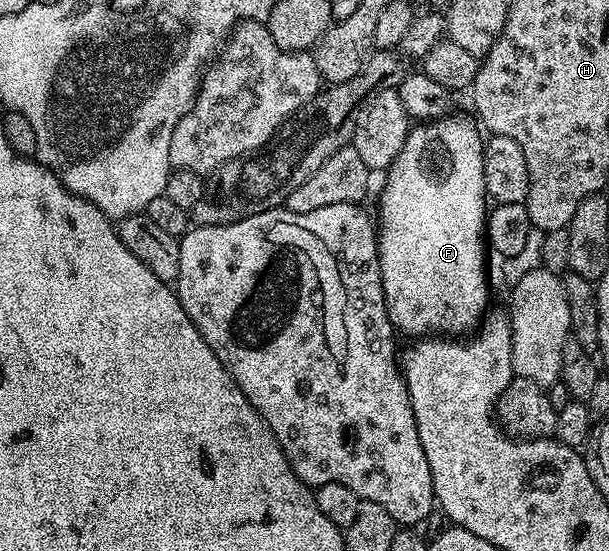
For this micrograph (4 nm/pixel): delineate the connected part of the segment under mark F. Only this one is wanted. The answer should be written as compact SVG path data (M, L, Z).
M449 114L439 120L420 122L409 131L406 142L386 169L388 181L384 184L384 194L380 200L380 220L378 216L378 247L380 249L380 277L384 291L384 305L393 329L397 333L406 332L409 336L423 337L425 334L468 334L483 321L488 304L488 272L484 269L486 253L486 221L490 211L489 194L484 185L484 142L481 129L475 119Z

